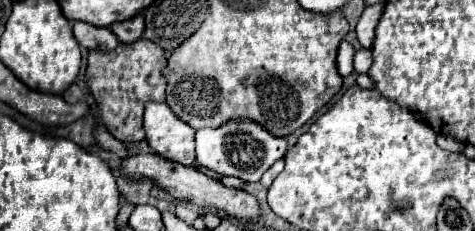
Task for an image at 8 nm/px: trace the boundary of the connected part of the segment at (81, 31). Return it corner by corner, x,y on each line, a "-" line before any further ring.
75,22
73,24
73,34
77,38
77,42
85,48
97,48
97,50
113,50
119,40
115,38
115,34
109,28
99,28
87,22

